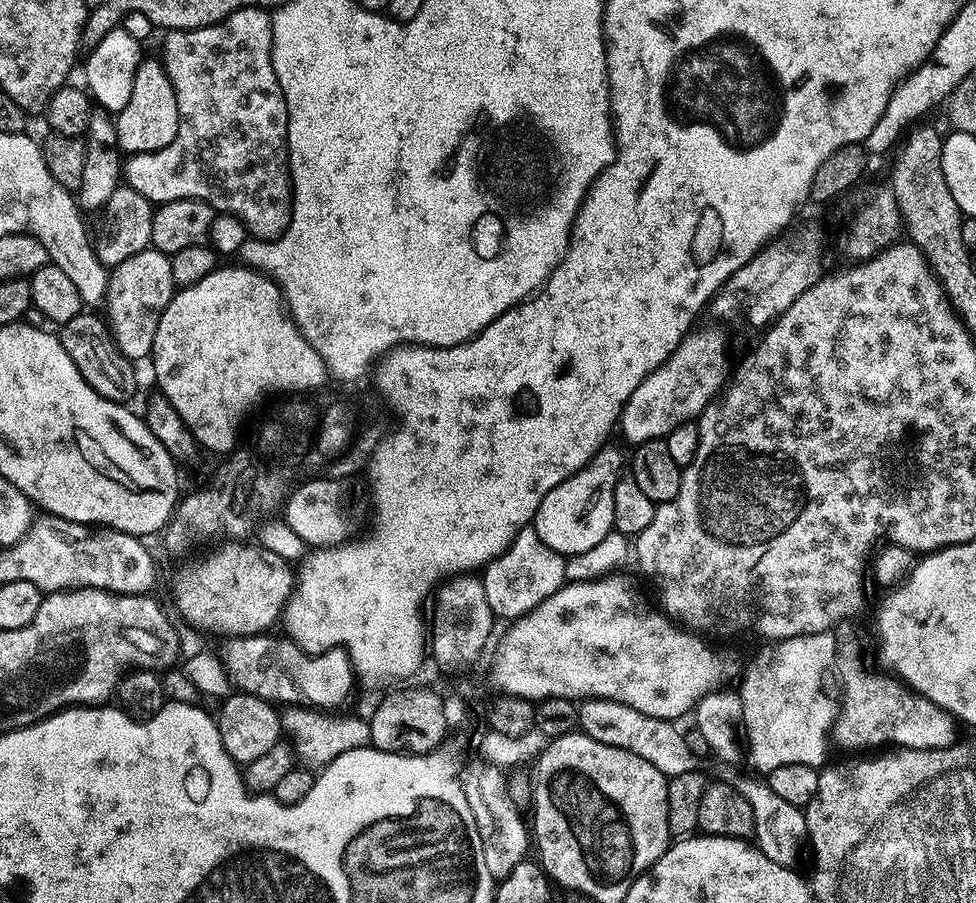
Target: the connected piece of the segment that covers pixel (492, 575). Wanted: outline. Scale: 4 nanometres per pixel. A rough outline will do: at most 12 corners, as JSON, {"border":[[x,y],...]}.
{"border":[[535,528],[482,572],[493,617],[511,622],[564,587],[565,557]]}

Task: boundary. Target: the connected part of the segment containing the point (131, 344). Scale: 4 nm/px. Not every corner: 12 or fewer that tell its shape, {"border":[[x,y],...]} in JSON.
{"border":[[144,248],[109,271],[106,323],[127,360],[151,357],[171,259]]}

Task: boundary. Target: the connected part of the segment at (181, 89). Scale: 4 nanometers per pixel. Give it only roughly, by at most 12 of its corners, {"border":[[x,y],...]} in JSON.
{"border":[[272,18],[169,31],[178,134],[122,164],[153,205],[292,220]]}

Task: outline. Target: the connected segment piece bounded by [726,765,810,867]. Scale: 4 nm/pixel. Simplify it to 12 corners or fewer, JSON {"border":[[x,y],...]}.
{"border":[[737,765],[726,783],[755,814],[757,848],[797,867],[809,849],[803,809]]}

